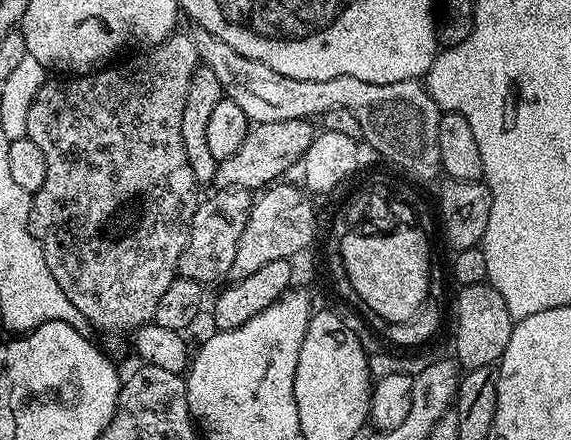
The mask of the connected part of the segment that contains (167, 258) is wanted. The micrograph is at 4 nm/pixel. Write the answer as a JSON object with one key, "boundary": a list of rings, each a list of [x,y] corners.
{"boundary":[[[173,32],[165,42],[149,46],[143,52],[133,53],[136,55],[129,62],[117,61],[112,64],[117,66],[109,65],[83,76],[64,76],[61,77],[61,82],[47,80],[30,104],[26,134],[30,140],[34,140],[34,144],[38,144],[38,148],[42,148],[42,156],[46,156],[48,167],[46,180],[42,180],[42,188],[38,188],[38,192],[31,195],[29,228],[40,242],[41,250],[45,254],[46,268],[54,274],[54,279],[70,303],[78,308],[78,312],[89,321],[96,332],[105,330],[108,334],[127,335],[135,332],[139,326],[149,325],[155,319],[158,300],[162,300],[166,288],[170,288],[170,284],[178,277],[178,260],[190,236],[190,224],[198,205],[198,184],[194,180],[194,172],[190,172],[190,163],[186,161],[186,148],[182,148],[182,108],[186,108],[186,92],[190,88],[192,73],[195,72],[200,57],[192,34],[180,33]]]}

